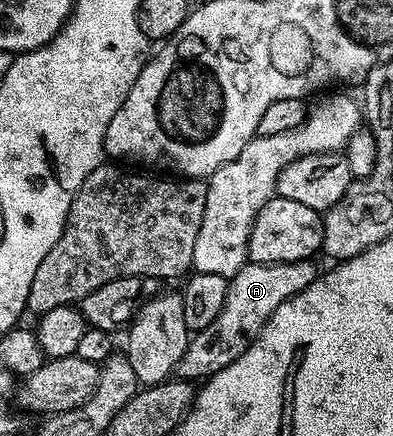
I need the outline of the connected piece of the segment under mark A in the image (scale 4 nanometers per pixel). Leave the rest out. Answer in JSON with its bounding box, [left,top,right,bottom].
[175,260,318,382]

